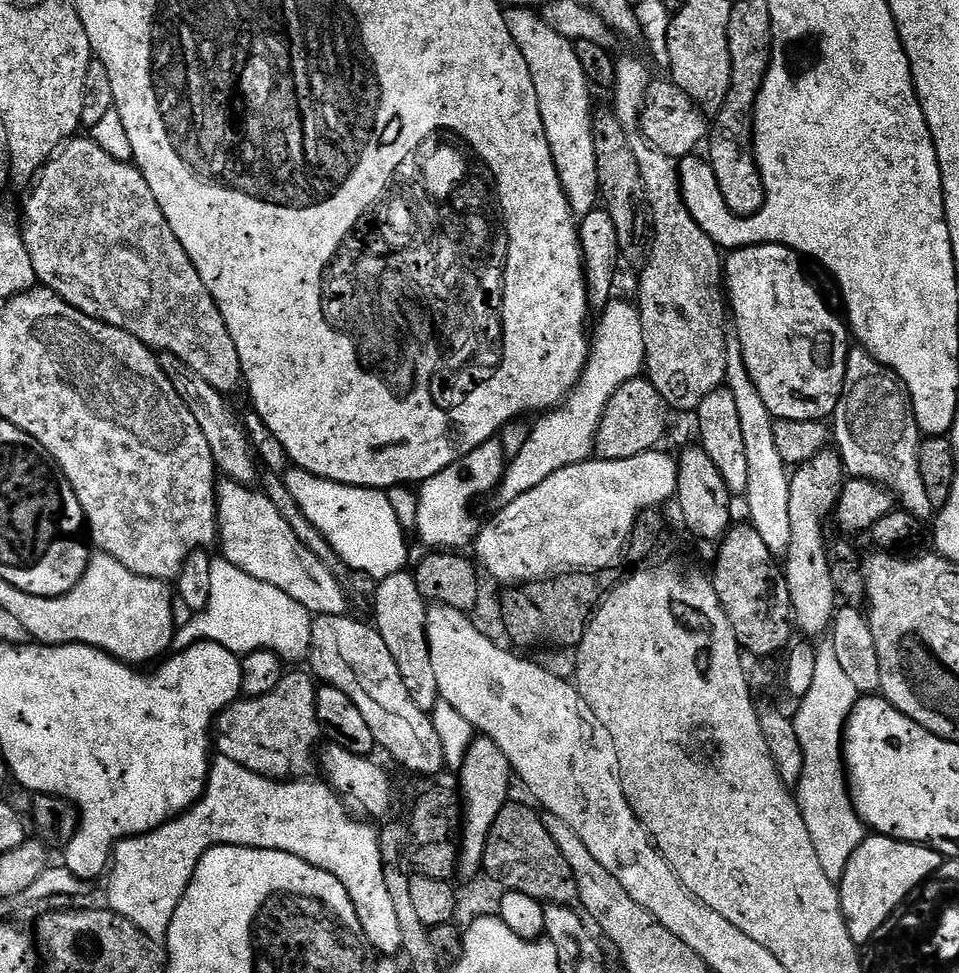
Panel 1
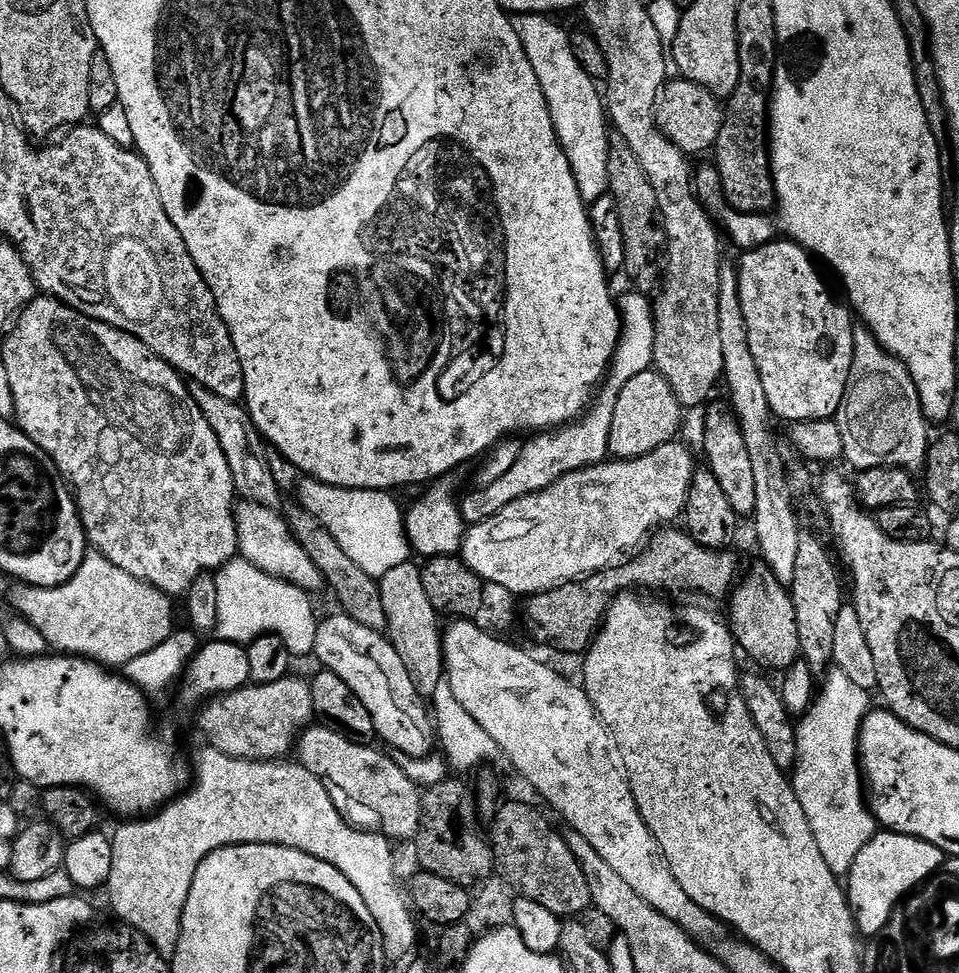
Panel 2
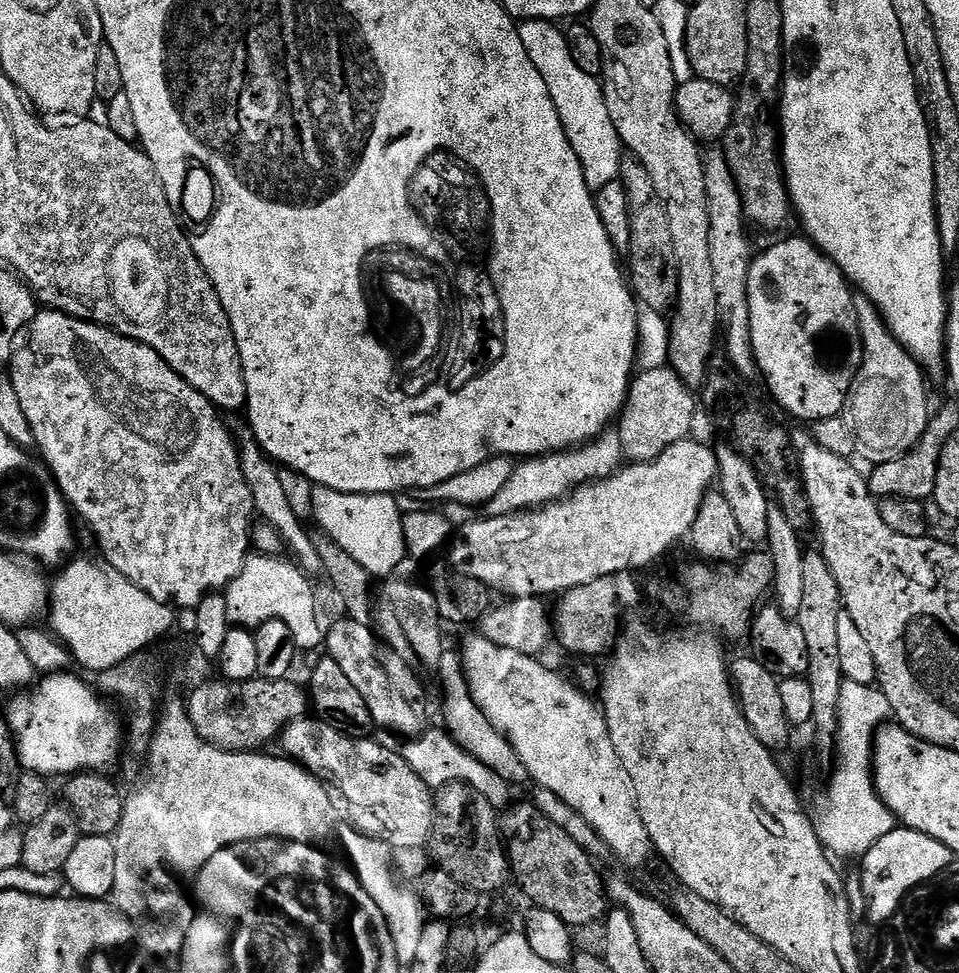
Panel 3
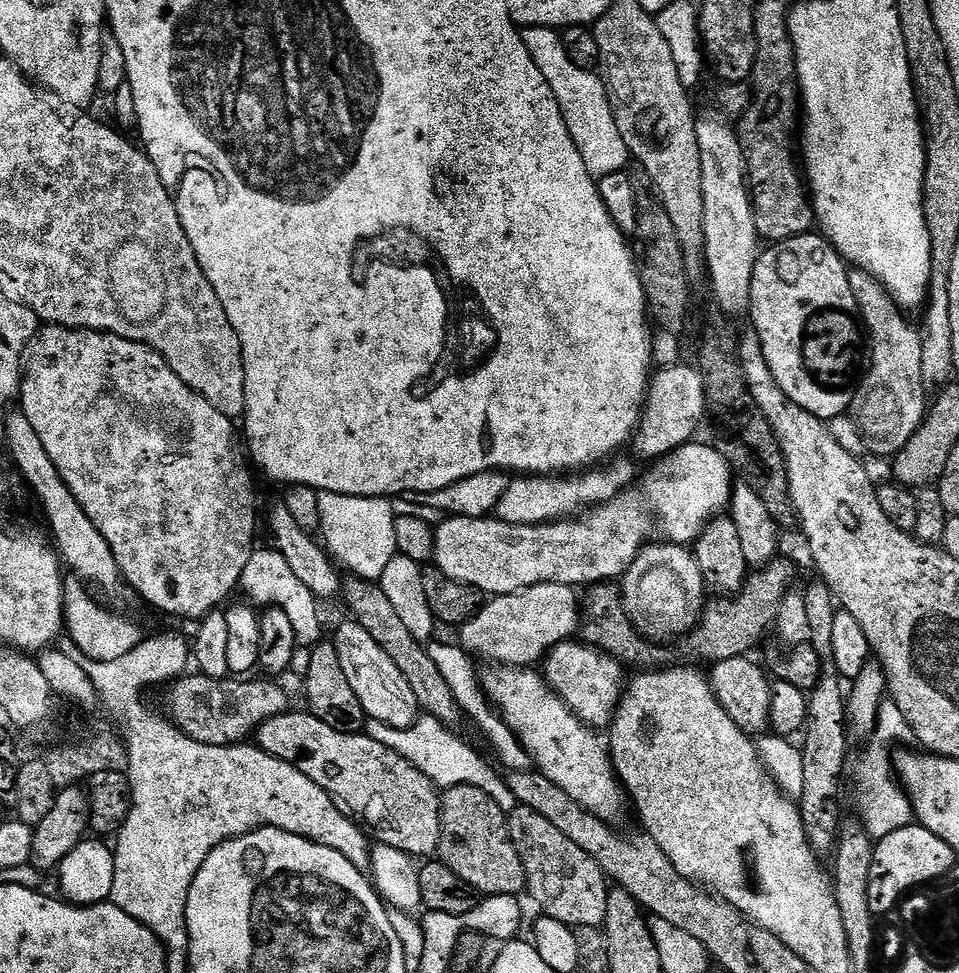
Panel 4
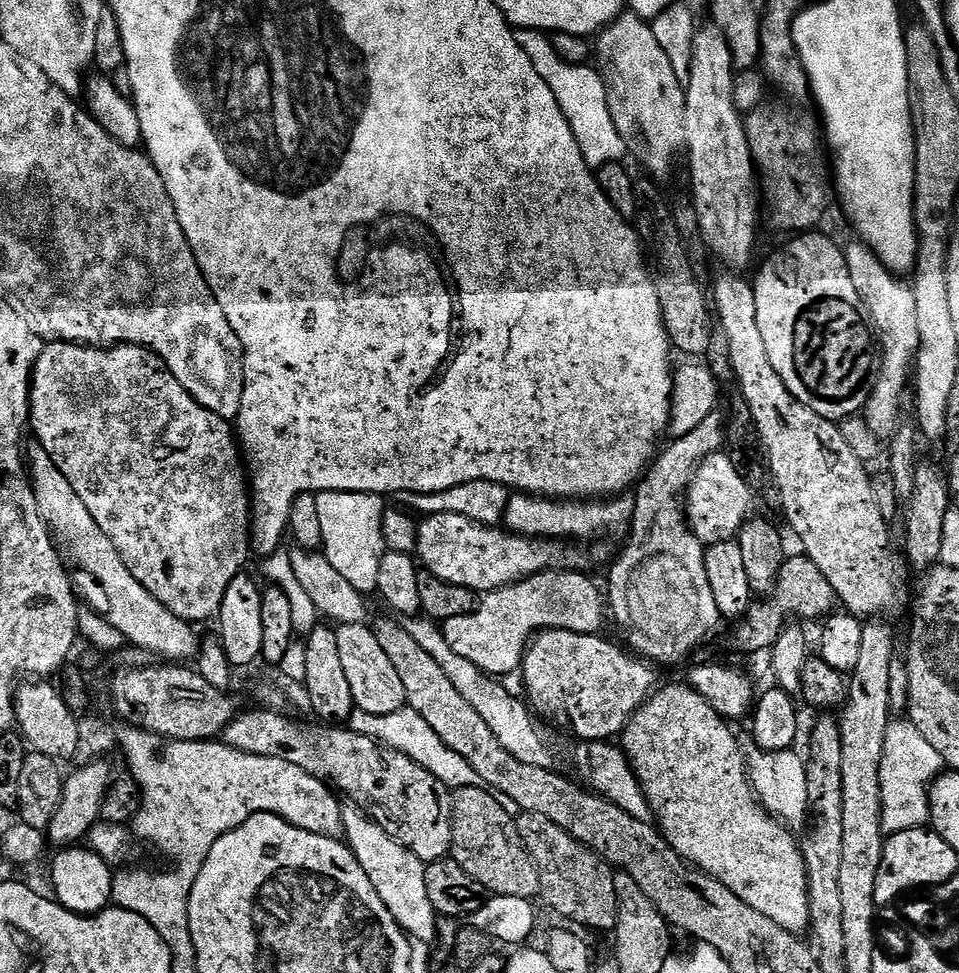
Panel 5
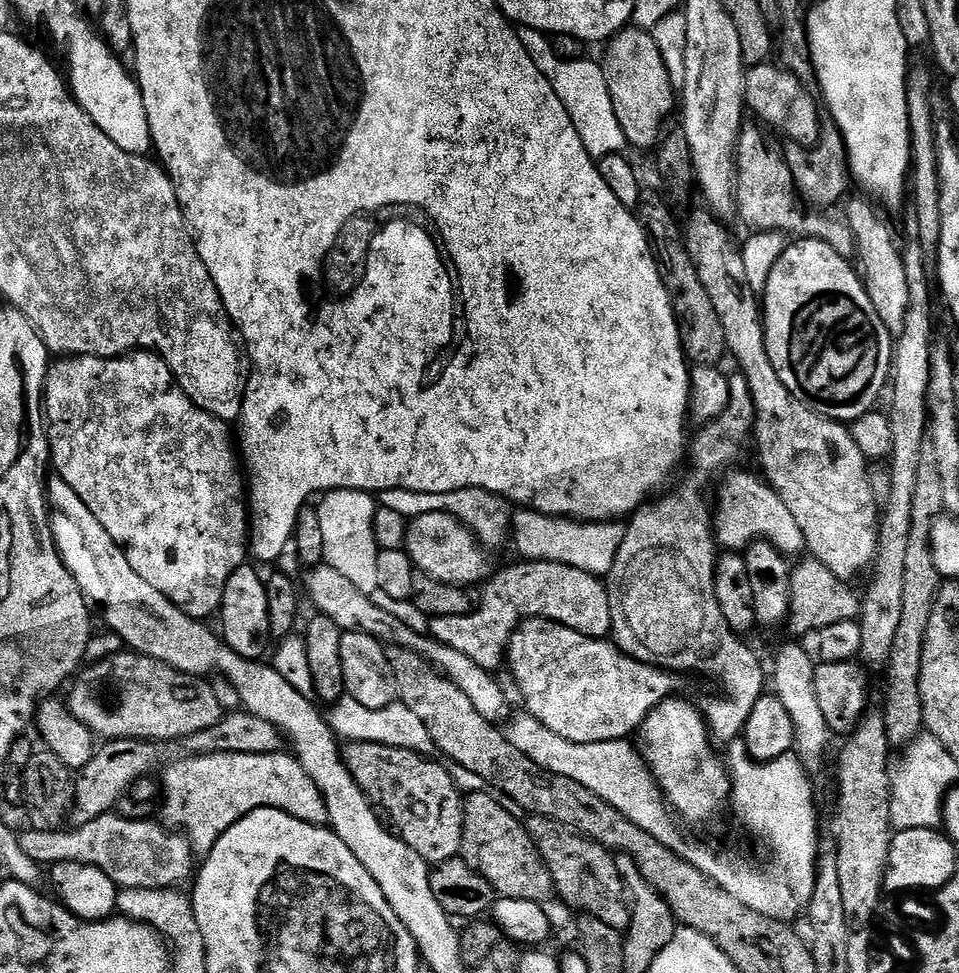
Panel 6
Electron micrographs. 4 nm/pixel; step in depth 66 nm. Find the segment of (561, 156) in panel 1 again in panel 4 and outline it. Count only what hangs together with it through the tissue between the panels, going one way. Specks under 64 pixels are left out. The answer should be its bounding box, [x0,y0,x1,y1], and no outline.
[520,28,630,178]

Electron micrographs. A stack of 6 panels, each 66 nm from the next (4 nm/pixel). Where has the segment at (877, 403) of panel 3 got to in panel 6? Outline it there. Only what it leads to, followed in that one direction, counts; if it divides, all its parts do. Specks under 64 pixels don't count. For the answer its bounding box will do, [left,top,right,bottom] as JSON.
[846,200,908,334]

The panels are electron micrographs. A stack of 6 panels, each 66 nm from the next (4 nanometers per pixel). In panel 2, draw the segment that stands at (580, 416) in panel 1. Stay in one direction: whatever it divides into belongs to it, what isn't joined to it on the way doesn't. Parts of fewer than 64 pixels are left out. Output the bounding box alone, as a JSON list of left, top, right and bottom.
[458,290,656,526]

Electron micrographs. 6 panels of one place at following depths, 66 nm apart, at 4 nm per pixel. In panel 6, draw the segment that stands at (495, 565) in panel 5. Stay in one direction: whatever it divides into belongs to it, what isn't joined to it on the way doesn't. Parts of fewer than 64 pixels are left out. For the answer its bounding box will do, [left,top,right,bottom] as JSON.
[403,512,490,586]

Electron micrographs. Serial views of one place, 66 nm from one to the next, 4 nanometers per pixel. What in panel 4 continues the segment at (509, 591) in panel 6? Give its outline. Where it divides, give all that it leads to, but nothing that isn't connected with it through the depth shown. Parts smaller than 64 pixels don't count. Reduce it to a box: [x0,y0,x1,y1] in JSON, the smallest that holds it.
[458,582,582,668]

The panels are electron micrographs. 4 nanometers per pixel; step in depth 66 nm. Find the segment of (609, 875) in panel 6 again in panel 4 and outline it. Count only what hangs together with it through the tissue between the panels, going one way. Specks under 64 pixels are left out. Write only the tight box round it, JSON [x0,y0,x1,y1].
[507,806,610,930]

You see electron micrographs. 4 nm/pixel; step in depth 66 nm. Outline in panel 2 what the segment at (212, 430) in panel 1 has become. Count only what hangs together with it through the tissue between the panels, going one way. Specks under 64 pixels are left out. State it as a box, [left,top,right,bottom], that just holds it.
[189,383,282,509]

